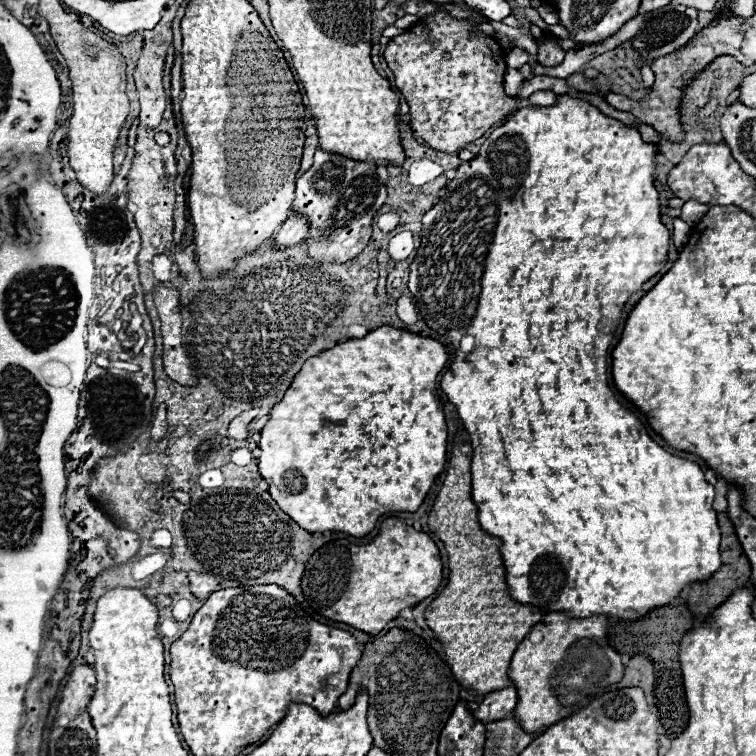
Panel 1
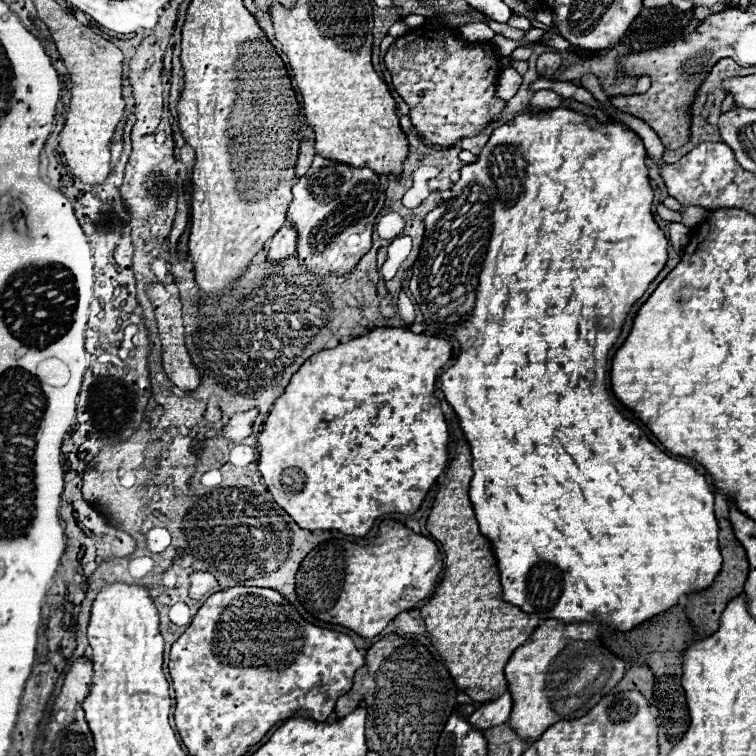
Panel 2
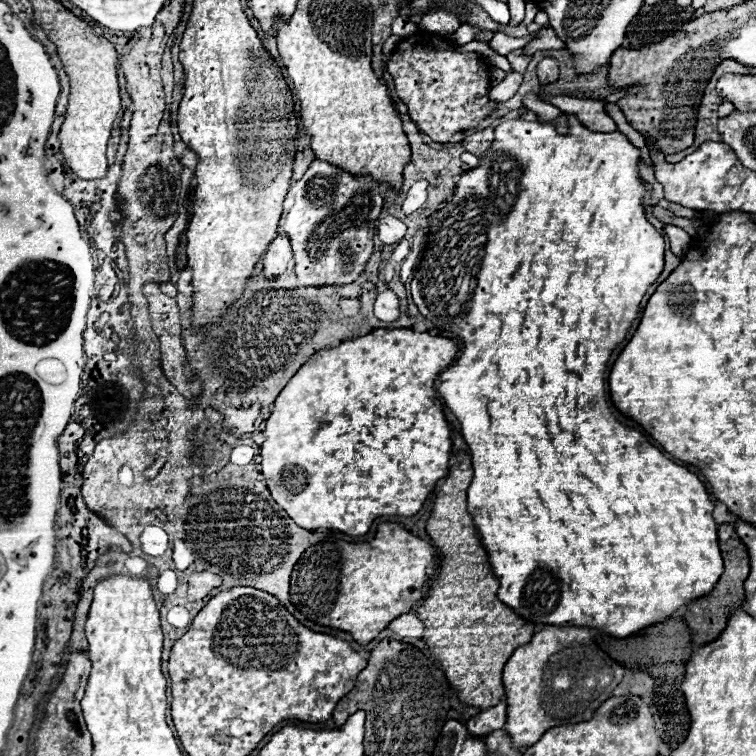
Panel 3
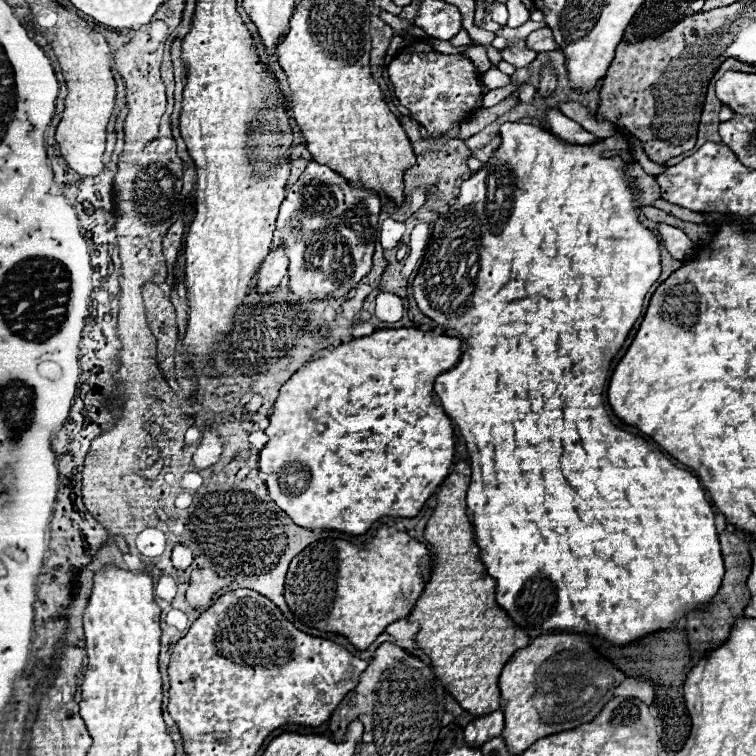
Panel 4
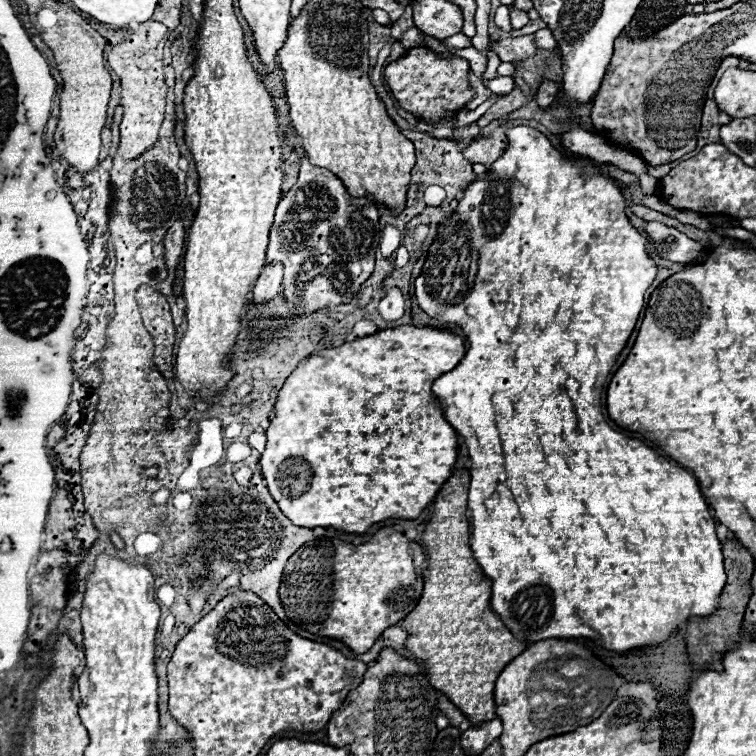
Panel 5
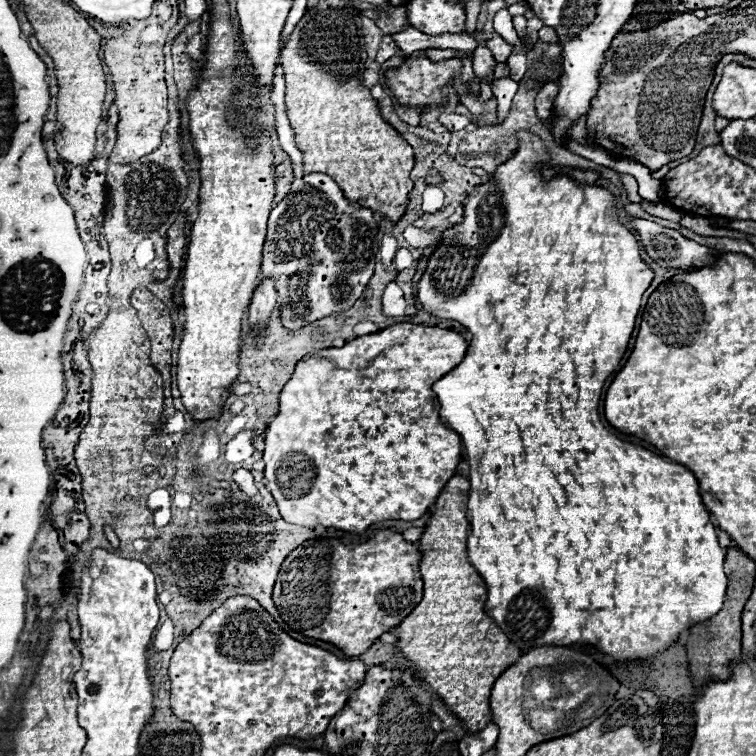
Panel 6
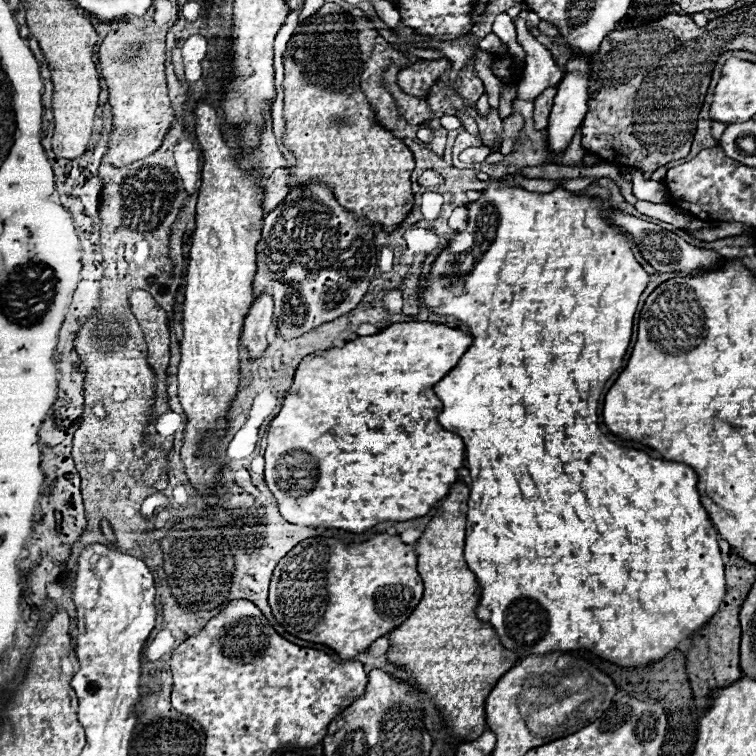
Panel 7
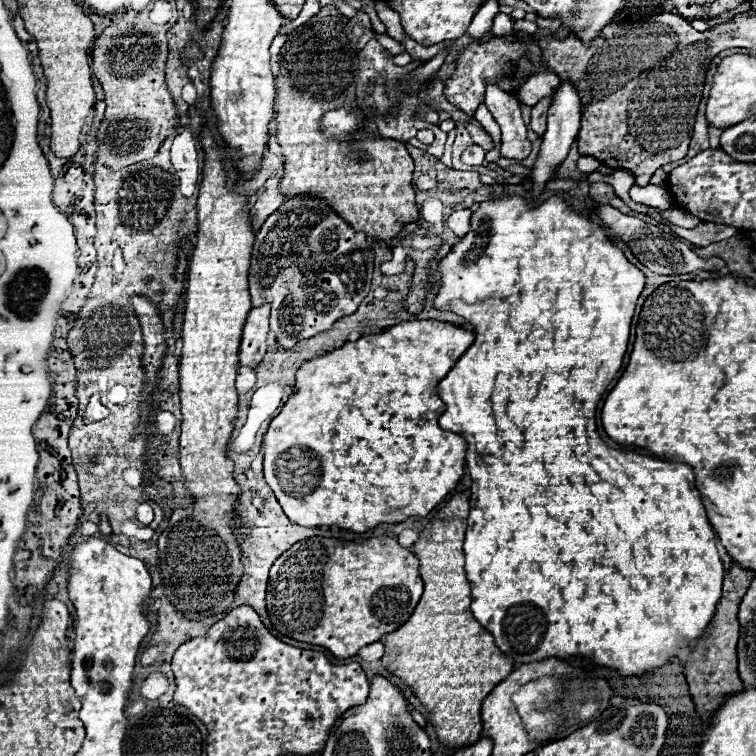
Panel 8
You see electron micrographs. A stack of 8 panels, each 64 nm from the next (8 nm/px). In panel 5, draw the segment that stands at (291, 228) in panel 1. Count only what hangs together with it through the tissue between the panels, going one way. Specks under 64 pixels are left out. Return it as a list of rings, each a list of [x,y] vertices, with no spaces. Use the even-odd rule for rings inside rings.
[[[280,262],[264,266],[262,274],[258,276],[258,280],[254,284],[254,298],[252,300],[254,302],[266,302],[266,300],[276,298],[280,284],[282,284],[282,276],[284,276],[284,270],[282,270]]]

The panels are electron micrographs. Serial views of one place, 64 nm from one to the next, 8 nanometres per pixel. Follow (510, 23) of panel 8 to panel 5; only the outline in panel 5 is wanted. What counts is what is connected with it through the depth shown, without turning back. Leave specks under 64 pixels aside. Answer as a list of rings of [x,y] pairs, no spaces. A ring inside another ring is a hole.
[[[500,6],[500,8],[496,8],[496,12],[494,12],[494,22],[496,22],[496,26],[502,28],[502,30],[512,30],[512,28],[510,28],[508,6]]]

